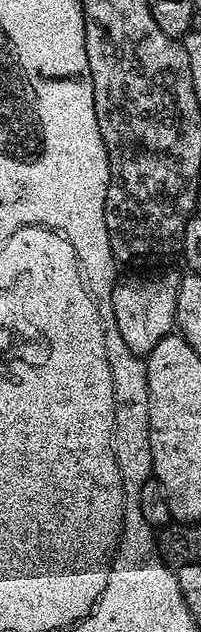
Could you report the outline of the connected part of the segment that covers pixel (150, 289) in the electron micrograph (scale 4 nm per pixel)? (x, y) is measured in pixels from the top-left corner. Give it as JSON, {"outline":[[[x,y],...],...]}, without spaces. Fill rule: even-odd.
{"outline":[[[164,273],[161,277],[128,277],[117,280],[112,296],[112,306],[114,307],[114,323],[118,323],[118,335],[122,335],[122,340],[126,342],[126,347],[134,351],[138,357],[147,358],[158,343],[167,333],[176,329],[176,300],[178,299],[178,287],[180,286],[181,274]]]}

